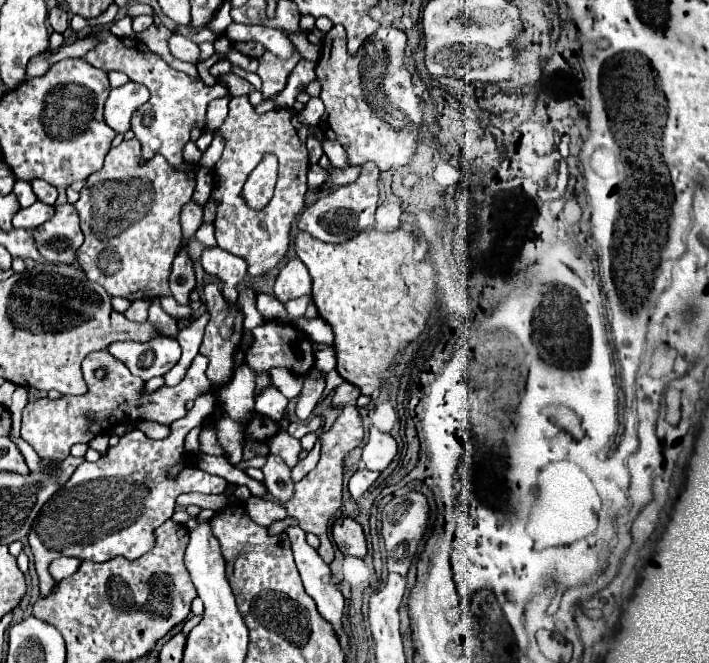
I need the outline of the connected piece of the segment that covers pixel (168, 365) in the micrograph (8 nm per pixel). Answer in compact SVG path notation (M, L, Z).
M156 337L146 343L114 343L108 351L120 359L132 375L148 381L168 373L180 359L180 345L174 337Z

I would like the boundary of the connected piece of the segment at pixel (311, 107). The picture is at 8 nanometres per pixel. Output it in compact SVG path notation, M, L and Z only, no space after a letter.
M312 97L312 99L306 103L306 107L298 113L298 117L300 117L300 121L302 121L304 125L312 127L312 125L316 125L316 123L320 121L322 113L324 113L324 105L322 105L320 97Z

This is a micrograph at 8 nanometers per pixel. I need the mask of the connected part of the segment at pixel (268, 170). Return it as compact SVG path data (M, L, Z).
M266 155L262 163L252 171L244 187L244 197L248 197L250 207L260 209L264 207L264 203L270 201L276 177L278 177L278 161L274 155Z

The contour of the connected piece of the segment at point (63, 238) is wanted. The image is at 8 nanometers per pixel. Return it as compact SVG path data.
M66 203L56 207L54 217L34 229L34 239L40 255L48 263L76 263L76 253L84 243L84 233L74 205Z

